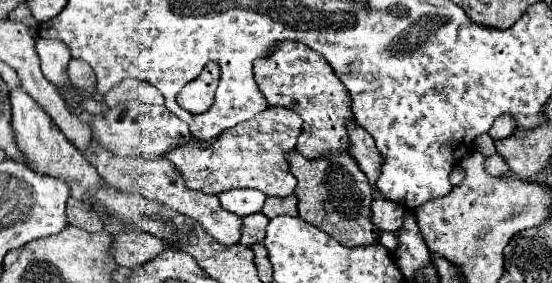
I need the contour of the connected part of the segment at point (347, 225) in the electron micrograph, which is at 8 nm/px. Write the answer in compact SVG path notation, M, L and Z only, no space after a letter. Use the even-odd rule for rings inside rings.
M294 150L286 158L298 180L294 196L298 198L298 212L304 222L314 224L344 246L362 246L378 240L380 230L370 222L374 190L352 156L326 156L310 162Z

